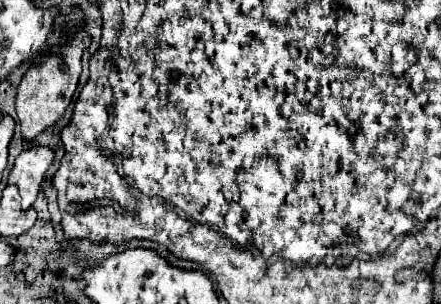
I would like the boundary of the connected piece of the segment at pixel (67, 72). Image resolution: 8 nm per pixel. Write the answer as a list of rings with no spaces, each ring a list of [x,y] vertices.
[[[83,29],[75,31],[75,37],[71,43],[59,49],[59,53],[53,53],[47,57],[47,61],[33,65],[21,79],[21,85],[17,89],[17,117],[21,123],[21,135],[25,141],[33,141],[37,135],[53,127],[69,107],[73,93],[77,89],[77,81],[81,75],[81,55],[83,49],[89,47],[89,35]]]

